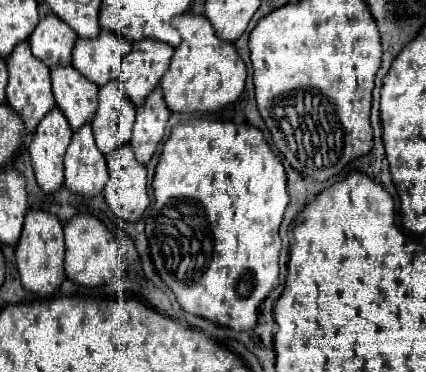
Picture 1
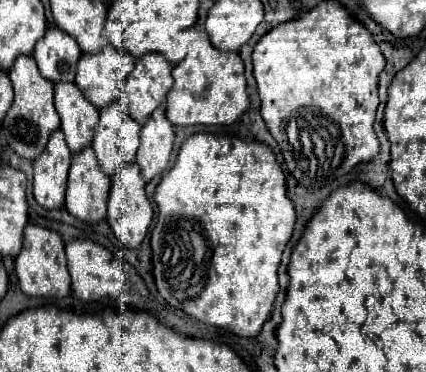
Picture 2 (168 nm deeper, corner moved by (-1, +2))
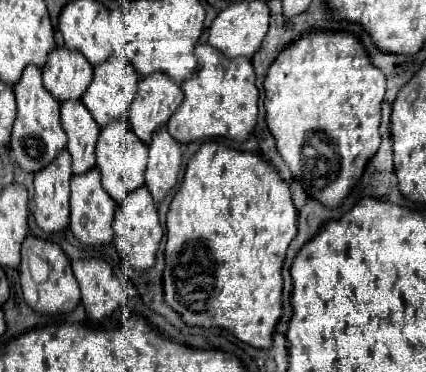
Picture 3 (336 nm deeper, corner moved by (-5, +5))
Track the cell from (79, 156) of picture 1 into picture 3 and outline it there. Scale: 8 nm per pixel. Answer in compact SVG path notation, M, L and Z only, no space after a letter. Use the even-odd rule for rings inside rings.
M91 168L85 174L71 178L71 230L83 244L107 244L113 242L113 218L117 202L103 190L99 168Z

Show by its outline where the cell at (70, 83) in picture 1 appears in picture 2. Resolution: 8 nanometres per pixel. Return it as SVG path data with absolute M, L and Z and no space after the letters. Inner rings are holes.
M57 83L55 85L55 109L61 117L61 131L65 133L65 141L69 145L71 155L83 151L85 147L91 145L97 121L99 121L99 109L95 109L79 91L75 83Z

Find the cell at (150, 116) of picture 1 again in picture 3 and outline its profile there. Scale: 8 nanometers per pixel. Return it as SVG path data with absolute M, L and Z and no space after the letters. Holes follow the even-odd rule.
M161 126L149 146L149 162L145 170L145 184L153 194L155 204L177 184L179 166L181 166L181 144L169 134L167 126Z

